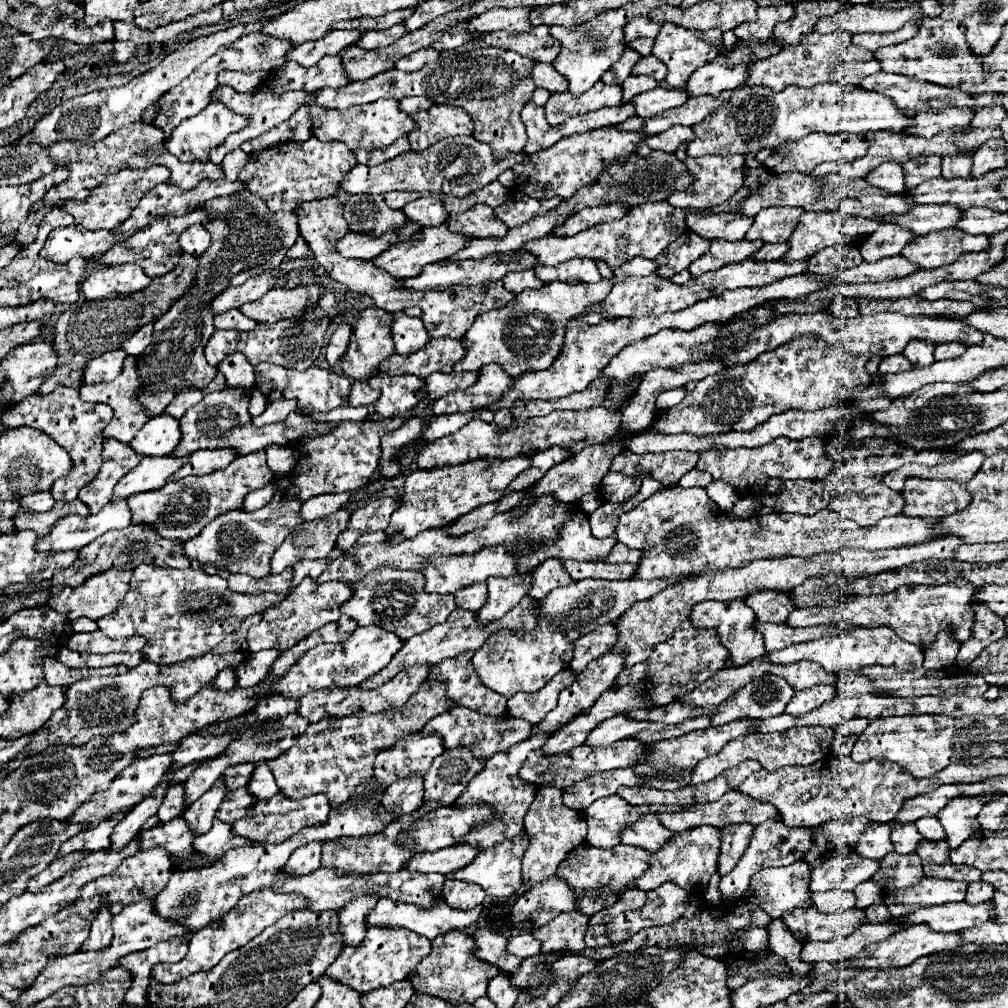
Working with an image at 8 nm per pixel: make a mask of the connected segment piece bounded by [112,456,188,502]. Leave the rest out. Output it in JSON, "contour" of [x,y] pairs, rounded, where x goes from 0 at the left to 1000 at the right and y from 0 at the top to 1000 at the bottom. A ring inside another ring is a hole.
{"contour":[[[145,452],[145,454],[141,454],[137,464],[133,464],[133,468],[125,470],[115,480],[111,498],[125,496],[127,492],[131,492],[135,488],[149,488],[149,486],[161,484],[165,480],[167,472],[171,472],[177,464],[181,464],[185,454],[187,452],[183,452],[181,456],[177,456],[173,452],[155,452],[155,454]]]}

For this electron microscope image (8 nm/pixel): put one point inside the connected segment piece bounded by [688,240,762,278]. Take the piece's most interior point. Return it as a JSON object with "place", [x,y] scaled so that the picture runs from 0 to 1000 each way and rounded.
{"place":[716,250]}

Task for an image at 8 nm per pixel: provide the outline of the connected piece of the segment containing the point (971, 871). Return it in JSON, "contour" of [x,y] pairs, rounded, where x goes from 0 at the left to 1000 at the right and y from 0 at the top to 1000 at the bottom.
{"contour":[[[915,833],[909,841],[909,847],[915,853],[915,863],[919,871],[938,871],[938,873],[956,873],[956,875],[970,875],[974,865],[962,859],[950,859],[942,857],[940,851],[942,841],[937,833],[933,835],[921,835]]]}

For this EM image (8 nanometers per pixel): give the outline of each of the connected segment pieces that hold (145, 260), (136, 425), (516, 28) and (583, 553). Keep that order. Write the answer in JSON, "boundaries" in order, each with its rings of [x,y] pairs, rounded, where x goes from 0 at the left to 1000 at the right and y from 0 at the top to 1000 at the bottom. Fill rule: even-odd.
{"boundaries":[[[[192,208],[185,214],[165,214],[165,218],[157,218],[157,222],[149,222],[149,226],[145,228],[139,228],[139,230],[133,230],[127,238],[123,240],[117,240],[109,250],[101,252],[101,254],[93,254],[91,260],[95,262],[101,262],[101,264],[117,264],[117,262],[125,262],[125,260],[133,260],[137,262],[145,274],[149,276],[155,276],[155,274],[163,274],[165,270],[169,270],[181,251],[177,242],[177,236],[185,226],[188,226],[190,222],[202,222],[204,218],[208,216],[208,210],[206,208]]],[[[125,353],[123,367],[111,381],[89,381],[89,383],[79,385],[81,397],[85,397],[85,399],[103,399],[113,407],[111,419],[103,425],[105,435],[115,435],[119,438],[129,438],[135,433],[135,429],[145,421],[145,411],[141,409],[141,405],[137,405],[137,401],[133,401],[133,389],[139,381],[141,381],[141,375],[135,369],[135,353]]],[[[490,8],[476,16],[464,20],[462,30],[474,36],[486,34],[490,30],[502,32],[524,32],[526,30],[526,8]]],[[[579,508],[567,510],[562,520],[558,520],[554,534],[548,540],[540,540],[536,546],[522,550],[522,540],[514,540],[514,554],[512,562],[514,567],[522,569],[534,560],[538,560],[544,554],[554,556],[597,556],[605,548],[605,544],[611,540],[611,534],[593,536],[585,528],[583,512]]]]}

